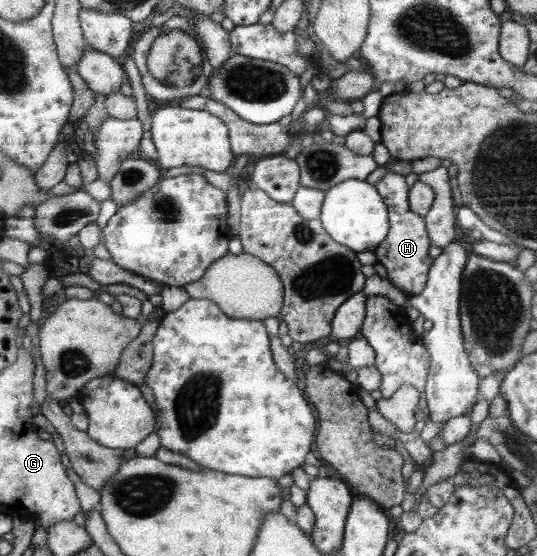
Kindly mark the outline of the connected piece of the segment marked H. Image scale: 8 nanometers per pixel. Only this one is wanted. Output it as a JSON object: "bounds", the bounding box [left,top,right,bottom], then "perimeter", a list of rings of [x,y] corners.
{"bounds":[374,171,434,296],"perimeter":[[[388,171],[374,185],[387,205],[389,231],[387,237],[374,250],[378,263],[387,269],[387,279],[407,296],[417,296],[425,288],[427,272],[434,259],[429,257],[431,241],[426,229],[424,216],[409,209],[409,185],[405,176]]]}

